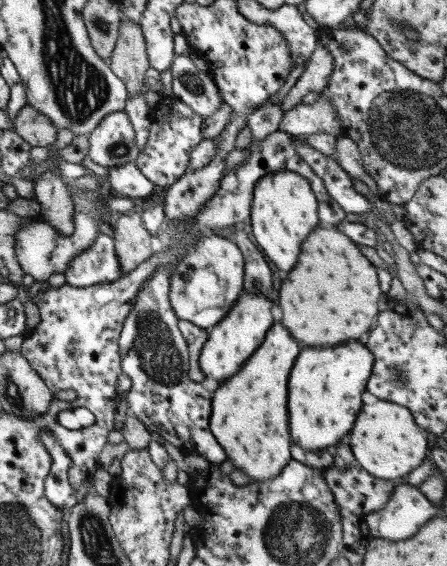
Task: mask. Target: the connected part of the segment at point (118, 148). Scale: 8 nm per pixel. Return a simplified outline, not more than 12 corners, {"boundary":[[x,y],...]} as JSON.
{"boundary":[[123,111],[88,136],[87,156],[104,168],[133,163],[135,133]]}

